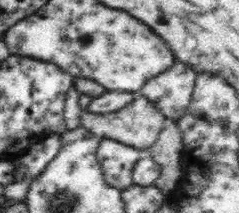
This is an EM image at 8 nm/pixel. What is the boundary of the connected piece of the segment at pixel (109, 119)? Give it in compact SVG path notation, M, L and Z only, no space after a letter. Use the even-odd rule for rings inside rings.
M139 95L129 107L125 107L121 111L113 111L113 113L101 115L85 111L81 127L89 130L90 133L96 135L98 138L113 139L113 141L124 143L135 149L149 152L149 149L153 145L156 145L160 131L163 129L166 121L165 116L159 114L158 110L154 109L154 106L146 97Z

